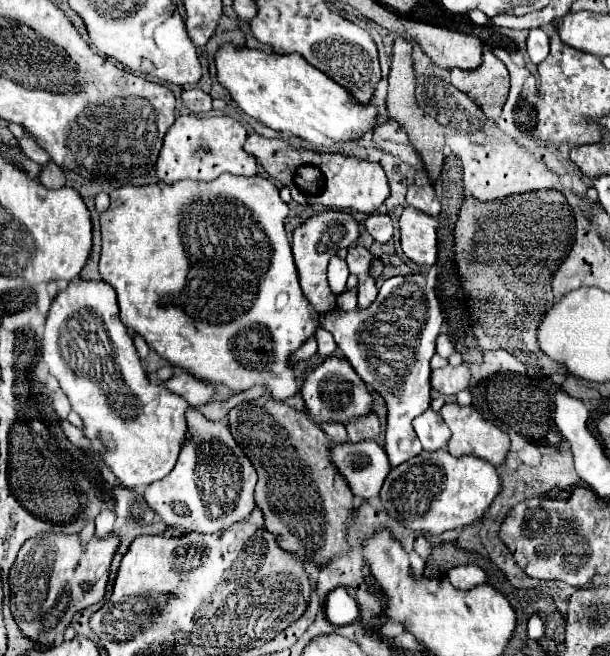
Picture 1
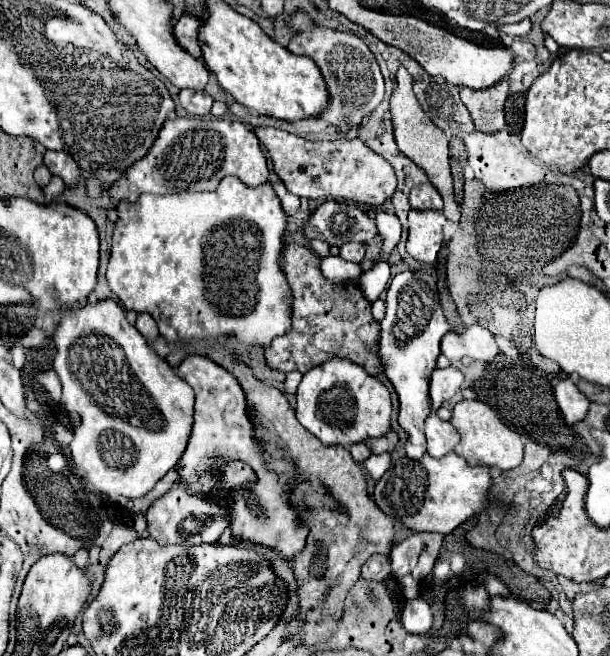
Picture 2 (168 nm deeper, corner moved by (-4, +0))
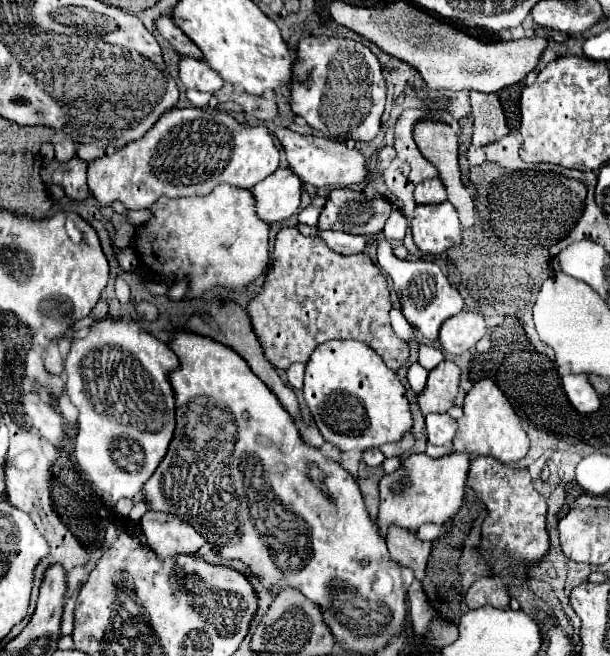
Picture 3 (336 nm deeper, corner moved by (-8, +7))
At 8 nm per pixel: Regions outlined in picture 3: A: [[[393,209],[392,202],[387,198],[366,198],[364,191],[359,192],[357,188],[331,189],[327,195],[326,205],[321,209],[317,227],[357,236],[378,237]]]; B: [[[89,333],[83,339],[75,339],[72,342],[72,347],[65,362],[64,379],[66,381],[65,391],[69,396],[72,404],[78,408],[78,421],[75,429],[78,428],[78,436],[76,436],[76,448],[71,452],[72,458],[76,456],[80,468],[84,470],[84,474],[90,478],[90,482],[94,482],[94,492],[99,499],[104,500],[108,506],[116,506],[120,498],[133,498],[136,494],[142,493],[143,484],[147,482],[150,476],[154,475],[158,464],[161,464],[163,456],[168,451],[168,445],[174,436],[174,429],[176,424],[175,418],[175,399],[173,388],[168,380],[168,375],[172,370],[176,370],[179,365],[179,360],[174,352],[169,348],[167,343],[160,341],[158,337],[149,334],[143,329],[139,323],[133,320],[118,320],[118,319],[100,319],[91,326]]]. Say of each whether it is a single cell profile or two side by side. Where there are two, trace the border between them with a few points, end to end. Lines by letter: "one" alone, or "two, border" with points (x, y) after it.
A: one
B: one

